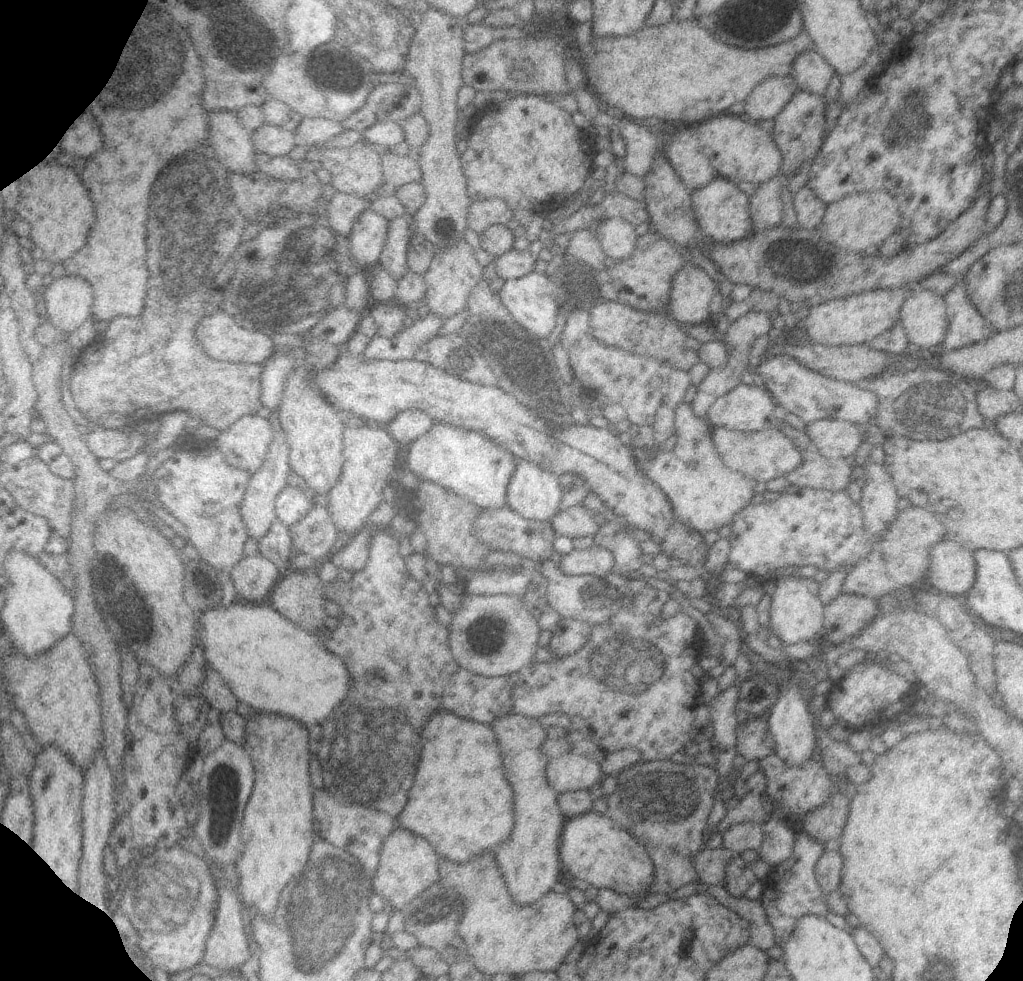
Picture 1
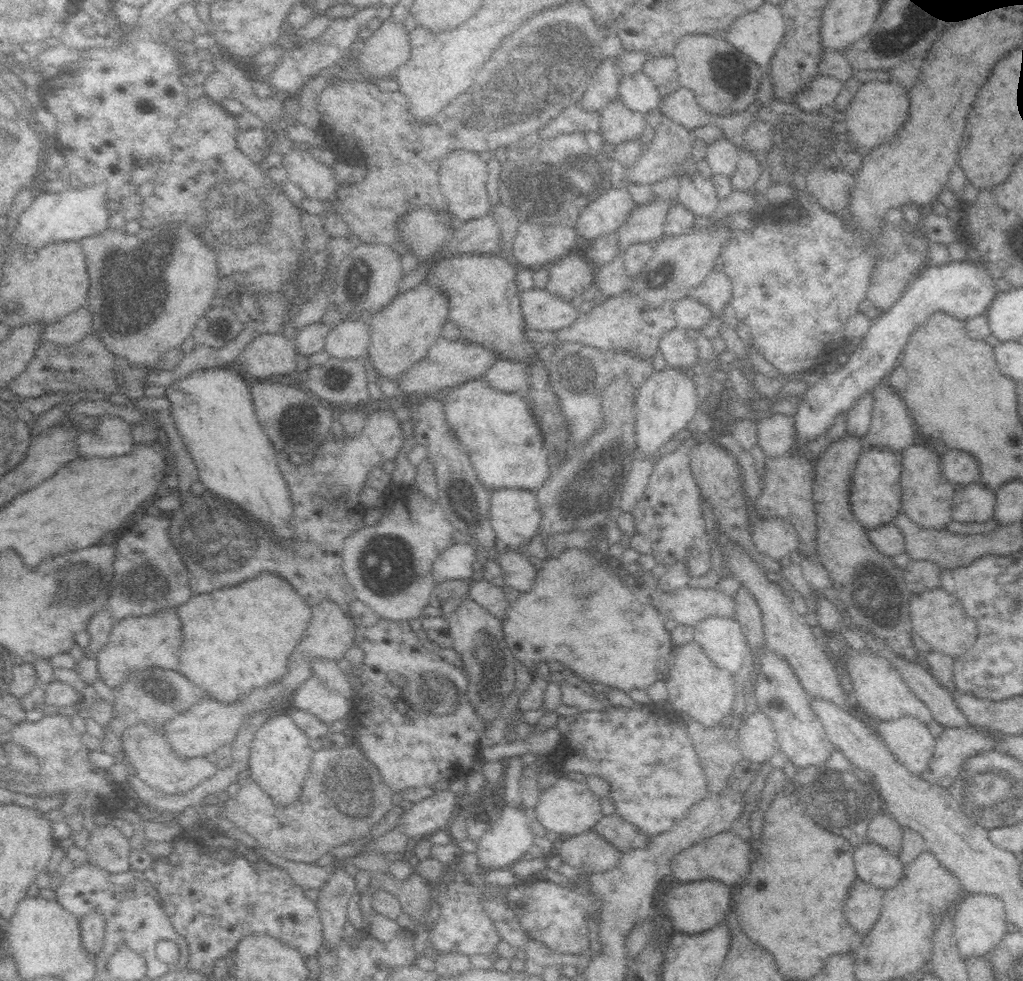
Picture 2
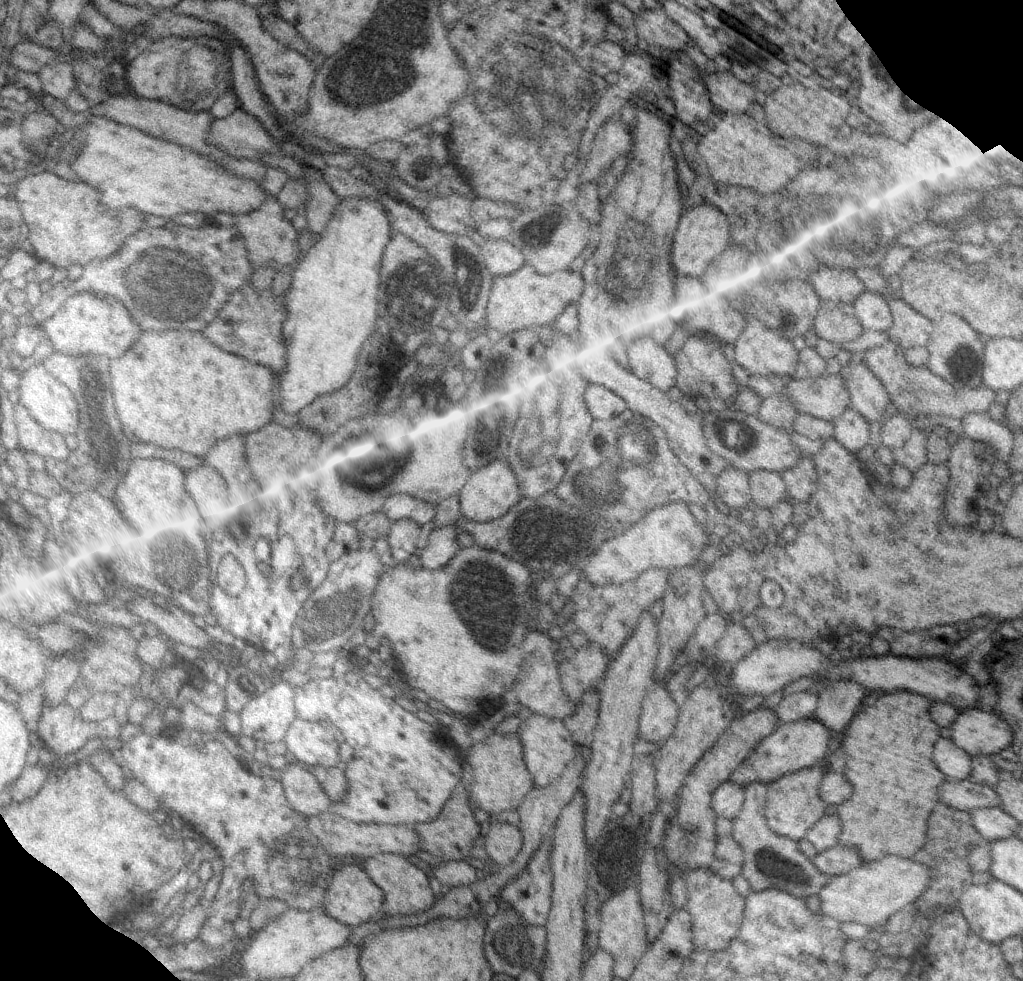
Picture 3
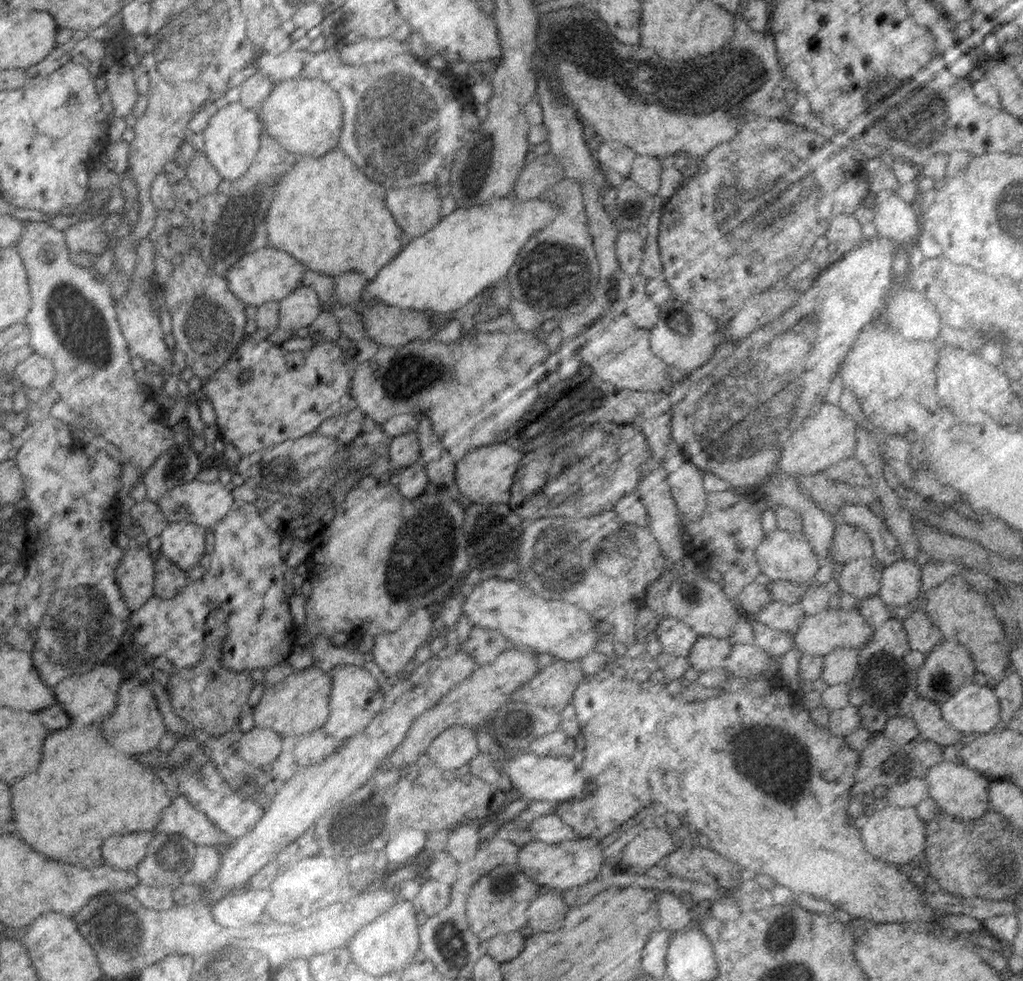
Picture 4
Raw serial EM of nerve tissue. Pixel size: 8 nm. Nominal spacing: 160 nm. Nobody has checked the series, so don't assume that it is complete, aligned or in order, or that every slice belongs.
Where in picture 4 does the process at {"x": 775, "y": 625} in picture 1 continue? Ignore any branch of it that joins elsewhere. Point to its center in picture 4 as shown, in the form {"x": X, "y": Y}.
{"x": 184, "y": 544}

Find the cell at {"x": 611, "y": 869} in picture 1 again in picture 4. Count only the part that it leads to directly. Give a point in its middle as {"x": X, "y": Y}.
{"x": 269, "y": 275}

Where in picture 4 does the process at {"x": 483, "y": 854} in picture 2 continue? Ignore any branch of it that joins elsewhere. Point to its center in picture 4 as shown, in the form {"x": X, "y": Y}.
{"x": 201, "y": 503}

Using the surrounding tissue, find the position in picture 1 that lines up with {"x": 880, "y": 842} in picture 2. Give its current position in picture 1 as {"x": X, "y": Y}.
{"x": 993, "y": 410}

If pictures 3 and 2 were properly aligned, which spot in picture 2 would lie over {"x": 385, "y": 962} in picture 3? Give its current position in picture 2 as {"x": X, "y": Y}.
{"x": 766, "y": 935}

